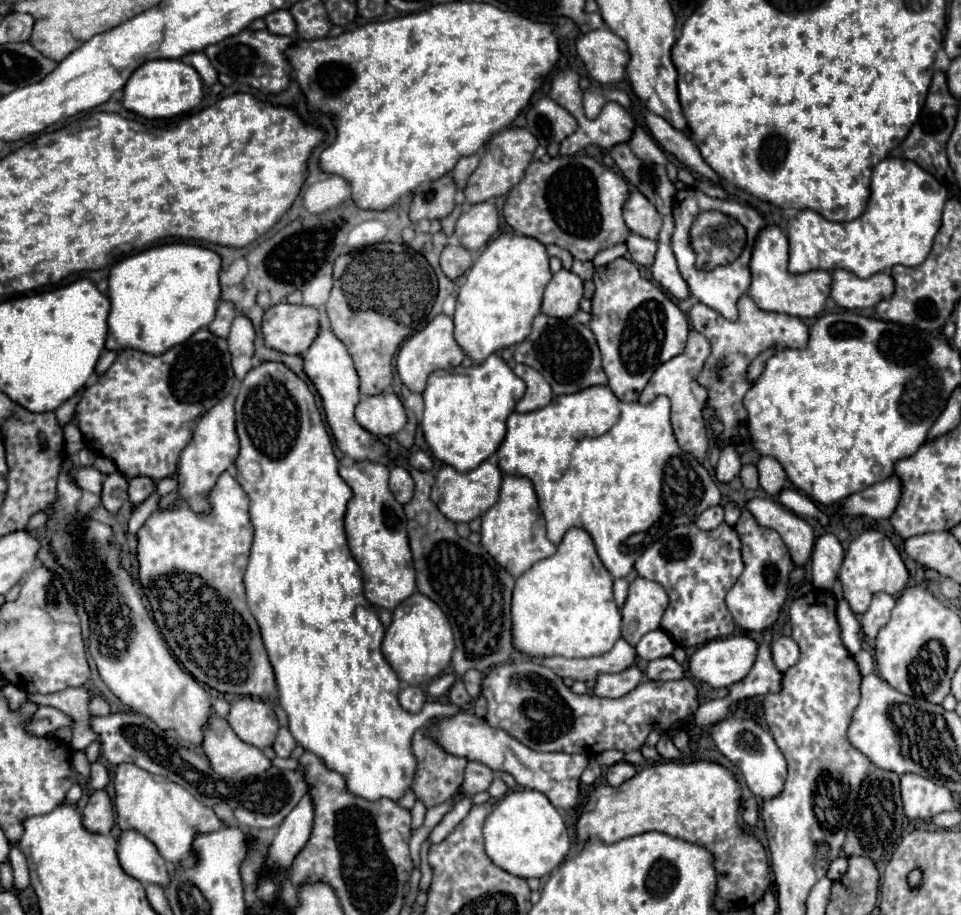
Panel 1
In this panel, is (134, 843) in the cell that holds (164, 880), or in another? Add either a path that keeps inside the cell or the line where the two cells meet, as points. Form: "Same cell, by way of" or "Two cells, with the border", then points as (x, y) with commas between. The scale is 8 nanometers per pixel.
Same cell, by way of (156, 878)

